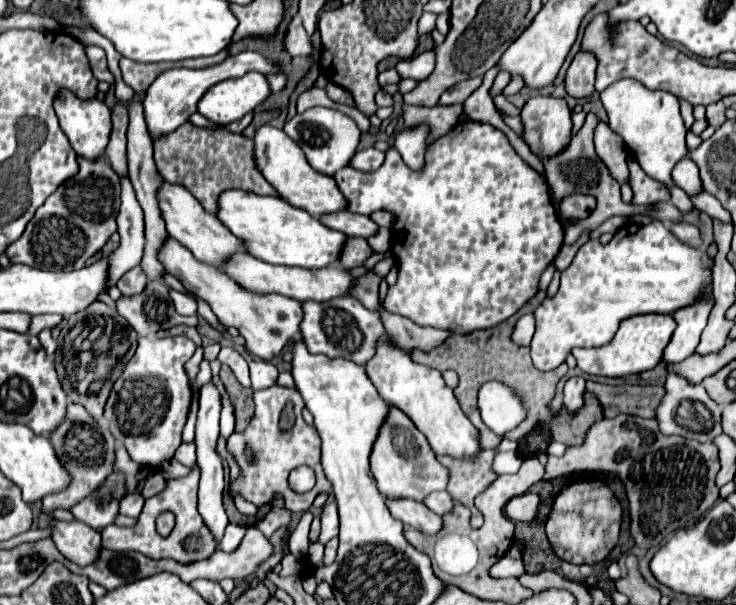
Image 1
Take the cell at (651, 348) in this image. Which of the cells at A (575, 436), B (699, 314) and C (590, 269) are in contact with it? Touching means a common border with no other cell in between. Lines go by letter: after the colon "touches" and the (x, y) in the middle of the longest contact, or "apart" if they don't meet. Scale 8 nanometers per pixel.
A: apart
B: touches (670, 337)
C: touches (618, 327)

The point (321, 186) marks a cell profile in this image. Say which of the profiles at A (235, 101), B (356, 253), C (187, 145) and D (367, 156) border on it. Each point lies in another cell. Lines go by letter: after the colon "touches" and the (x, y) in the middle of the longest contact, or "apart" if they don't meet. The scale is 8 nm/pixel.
A: apart
B: apart
C: touches (261, 172)
D: apart

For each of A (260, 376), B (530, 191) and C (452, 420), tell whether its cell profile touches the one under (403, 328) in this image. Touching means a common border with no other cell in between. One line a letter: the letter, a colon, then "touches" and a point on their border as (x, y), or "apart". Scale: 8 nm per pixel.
A: apart
B: touches (414, 321)
C: touches (397, 347)

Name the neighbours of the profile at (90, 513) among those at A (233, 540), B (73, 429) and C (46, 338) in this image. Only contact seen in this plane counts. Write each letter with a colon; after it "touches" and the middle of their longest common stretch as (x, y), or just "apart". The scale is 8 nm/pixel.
A: apart
B: touches (82, 499)
C: apart

